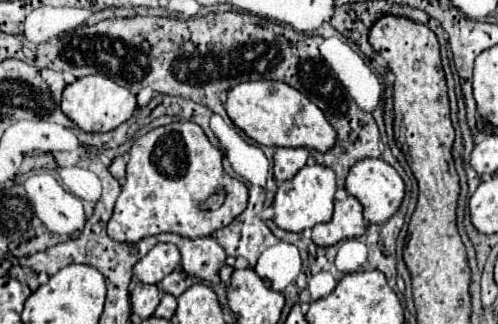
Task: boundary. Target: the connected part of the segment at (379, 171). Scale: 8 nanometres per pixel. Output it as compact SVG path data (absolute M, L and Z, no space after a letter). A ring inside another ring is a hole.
M365 159L365 161L359 161L357 165L353 165L353 169L349 171L345 189L349 195L353 195L361 201L365 221L377 223L377 225L389 221L405 197L405 183L403 183L401 175L383 159Z

